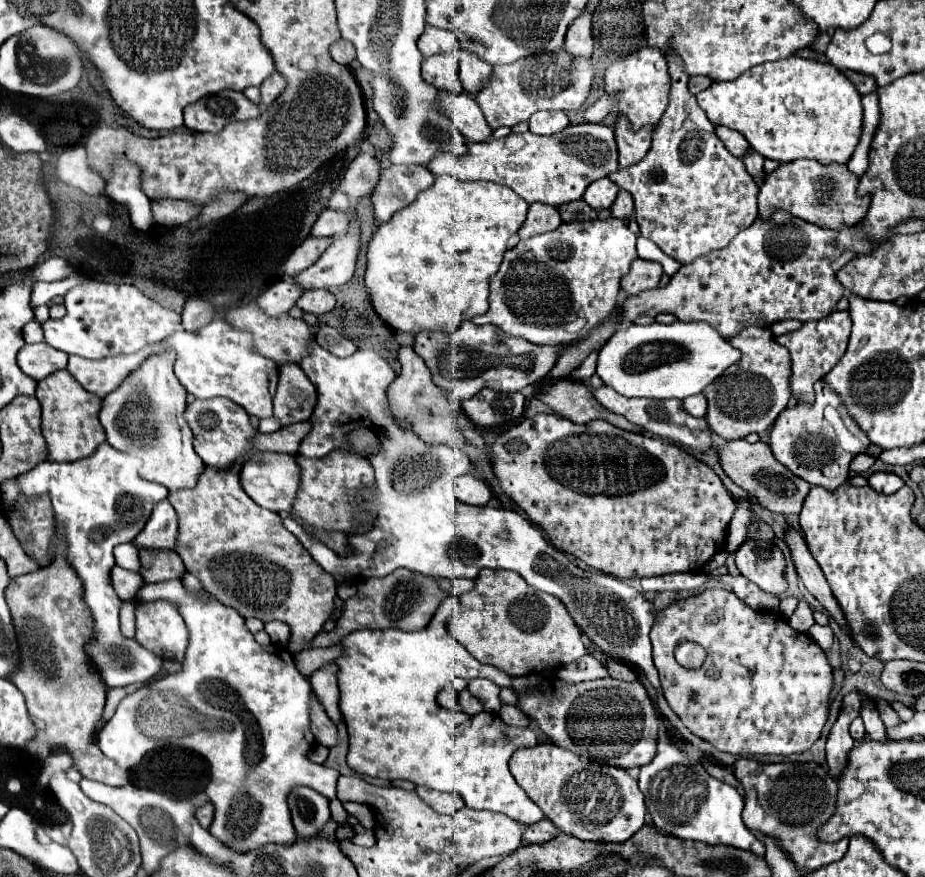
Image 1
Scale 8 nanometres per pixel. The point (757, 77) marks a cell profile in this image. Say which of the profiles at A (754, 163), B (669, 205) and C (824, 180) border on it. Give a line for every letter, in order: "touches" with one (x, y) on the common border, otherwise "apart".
A: touches (758, 152)
B: touches (704, 112)
C: touches (814, 160)

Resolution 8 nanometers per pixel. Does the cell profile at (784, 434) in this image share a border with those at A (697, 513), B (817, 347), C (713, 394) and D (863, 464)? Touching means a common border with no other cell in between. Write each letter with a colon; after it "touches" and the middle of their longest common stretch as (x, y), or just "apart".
A: apart
B: touches (813, 394)
C: touches (778, 414)
D: touches (854, 457)

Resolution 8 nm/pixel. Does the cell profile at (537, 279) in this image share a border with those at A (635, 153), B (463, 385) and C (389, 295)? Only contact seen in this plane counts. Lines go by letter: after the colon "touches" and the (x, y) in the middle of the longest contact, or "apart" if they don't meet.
A: apart
B: touches (515, 336)
C: touches (489, 286)

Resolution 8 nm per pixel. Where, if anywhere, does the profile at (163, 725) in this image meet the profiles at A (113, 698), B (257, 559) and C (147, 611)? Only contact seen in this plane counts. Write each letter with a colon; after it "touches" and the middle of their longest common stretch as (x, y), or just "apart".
A: touches (116, 708)
B: touches (225, 604)
C: touches (180, 614)

